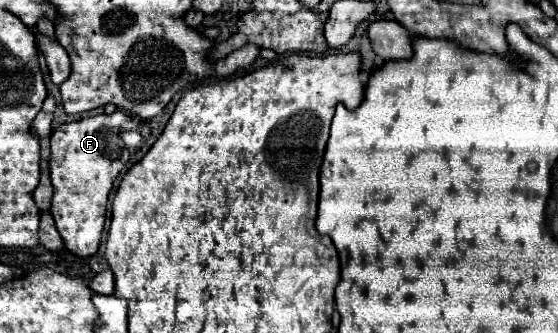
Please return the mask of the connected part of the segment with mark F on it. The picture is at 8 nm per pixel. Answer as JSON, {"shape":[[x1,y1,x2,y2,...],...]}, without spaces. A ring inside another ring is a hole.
{"shape":[[116,110,110,116,92,116,88,122,82,120,62,124,50,136,50,178,54,186,50,214,54,216,58,234,70,254,88,258,98,252,112,184,122,172,124,164,142,148,148,136,150,128,122,110]]}

